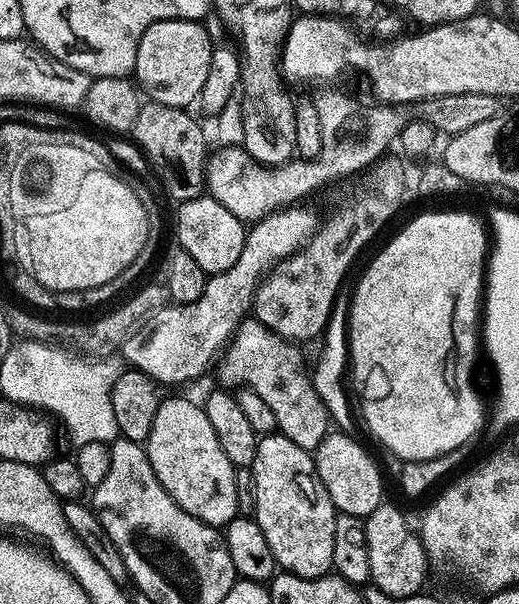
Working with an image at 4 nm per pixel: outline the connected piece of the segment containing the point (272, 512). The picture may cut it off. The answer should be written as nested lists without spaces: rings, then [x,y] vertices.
[[[263,436],[256,446],[252,471],[256,494],[253,519],[264,530],[268,546],[272,546],[275,565],[281,571],[309,580],[327,575],[334,566],[332,534],[336,530],[336,502],[320,482],[313,455],[287,436]]]

